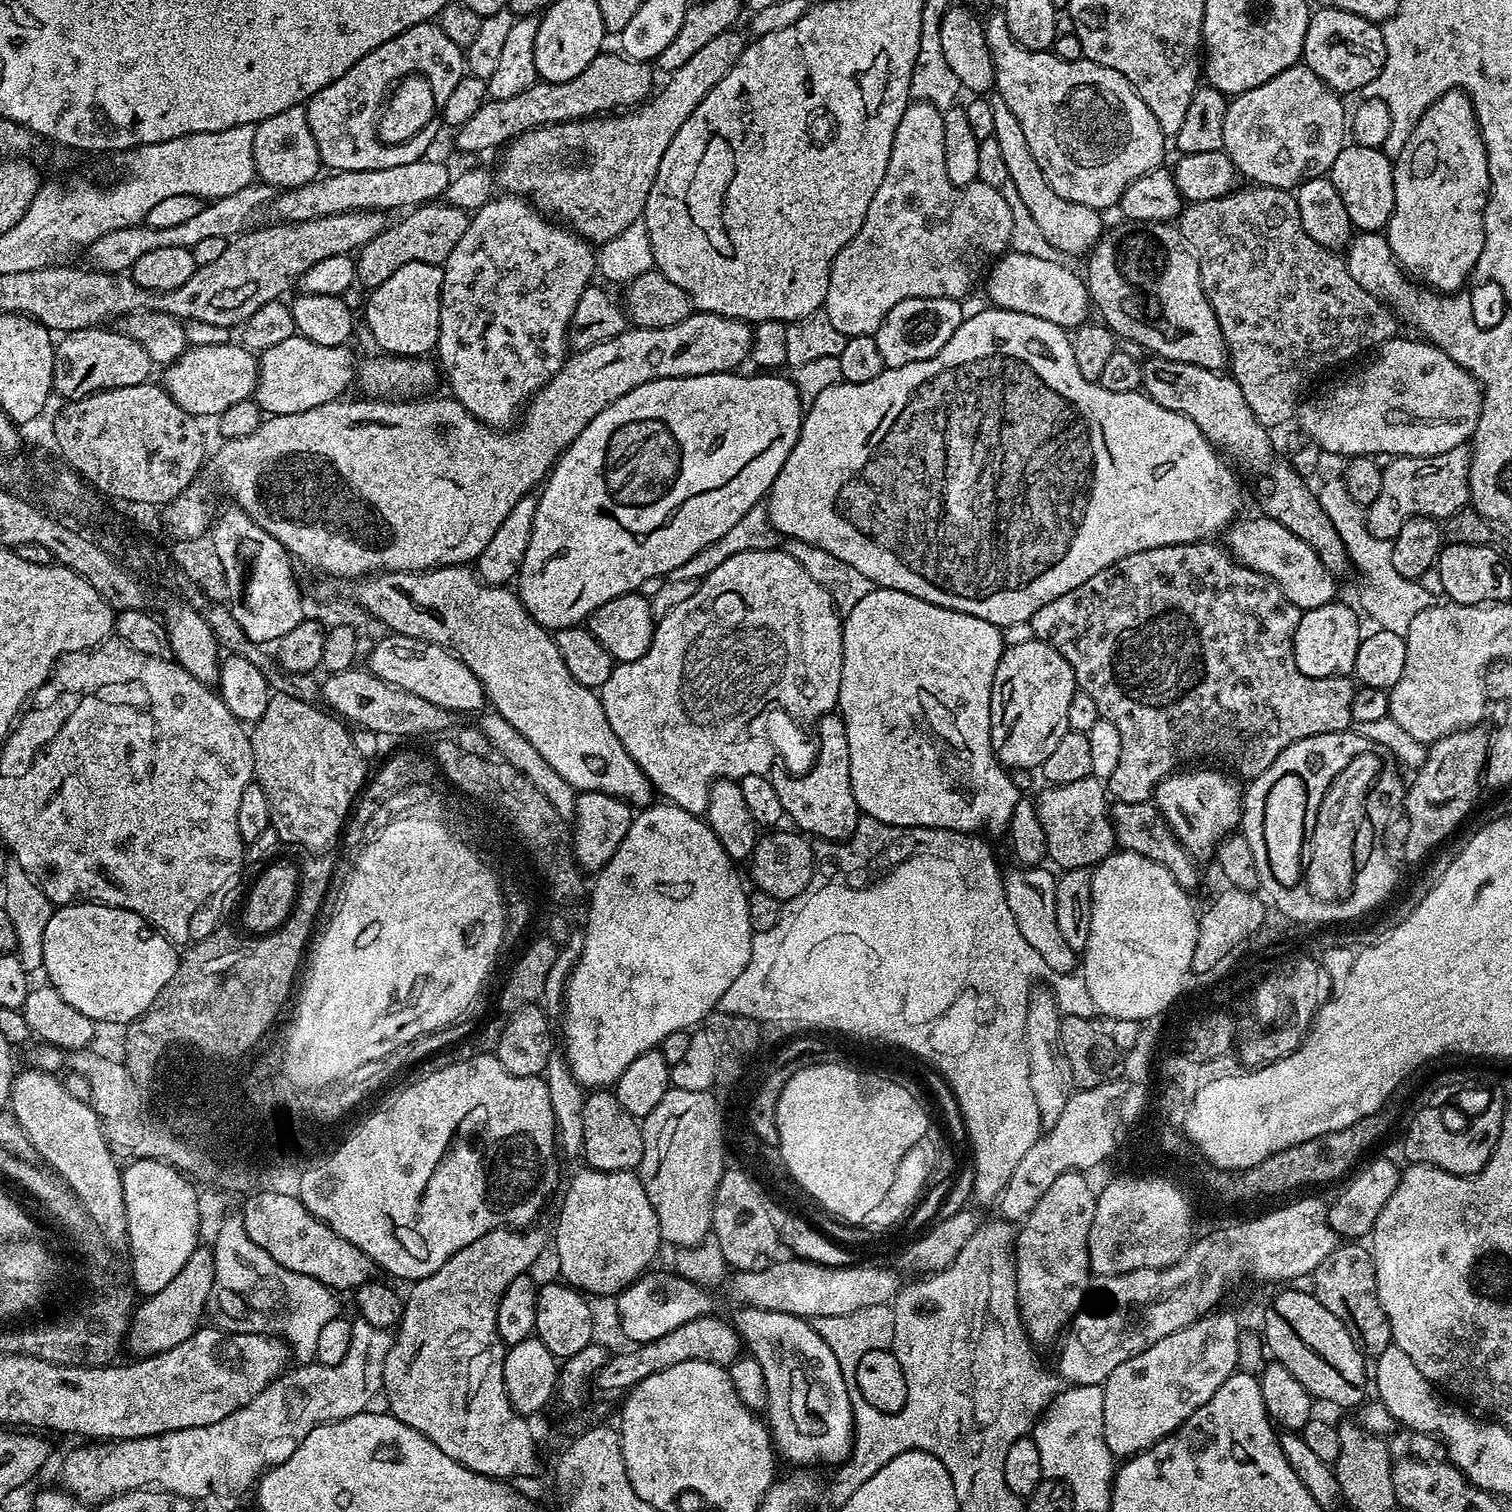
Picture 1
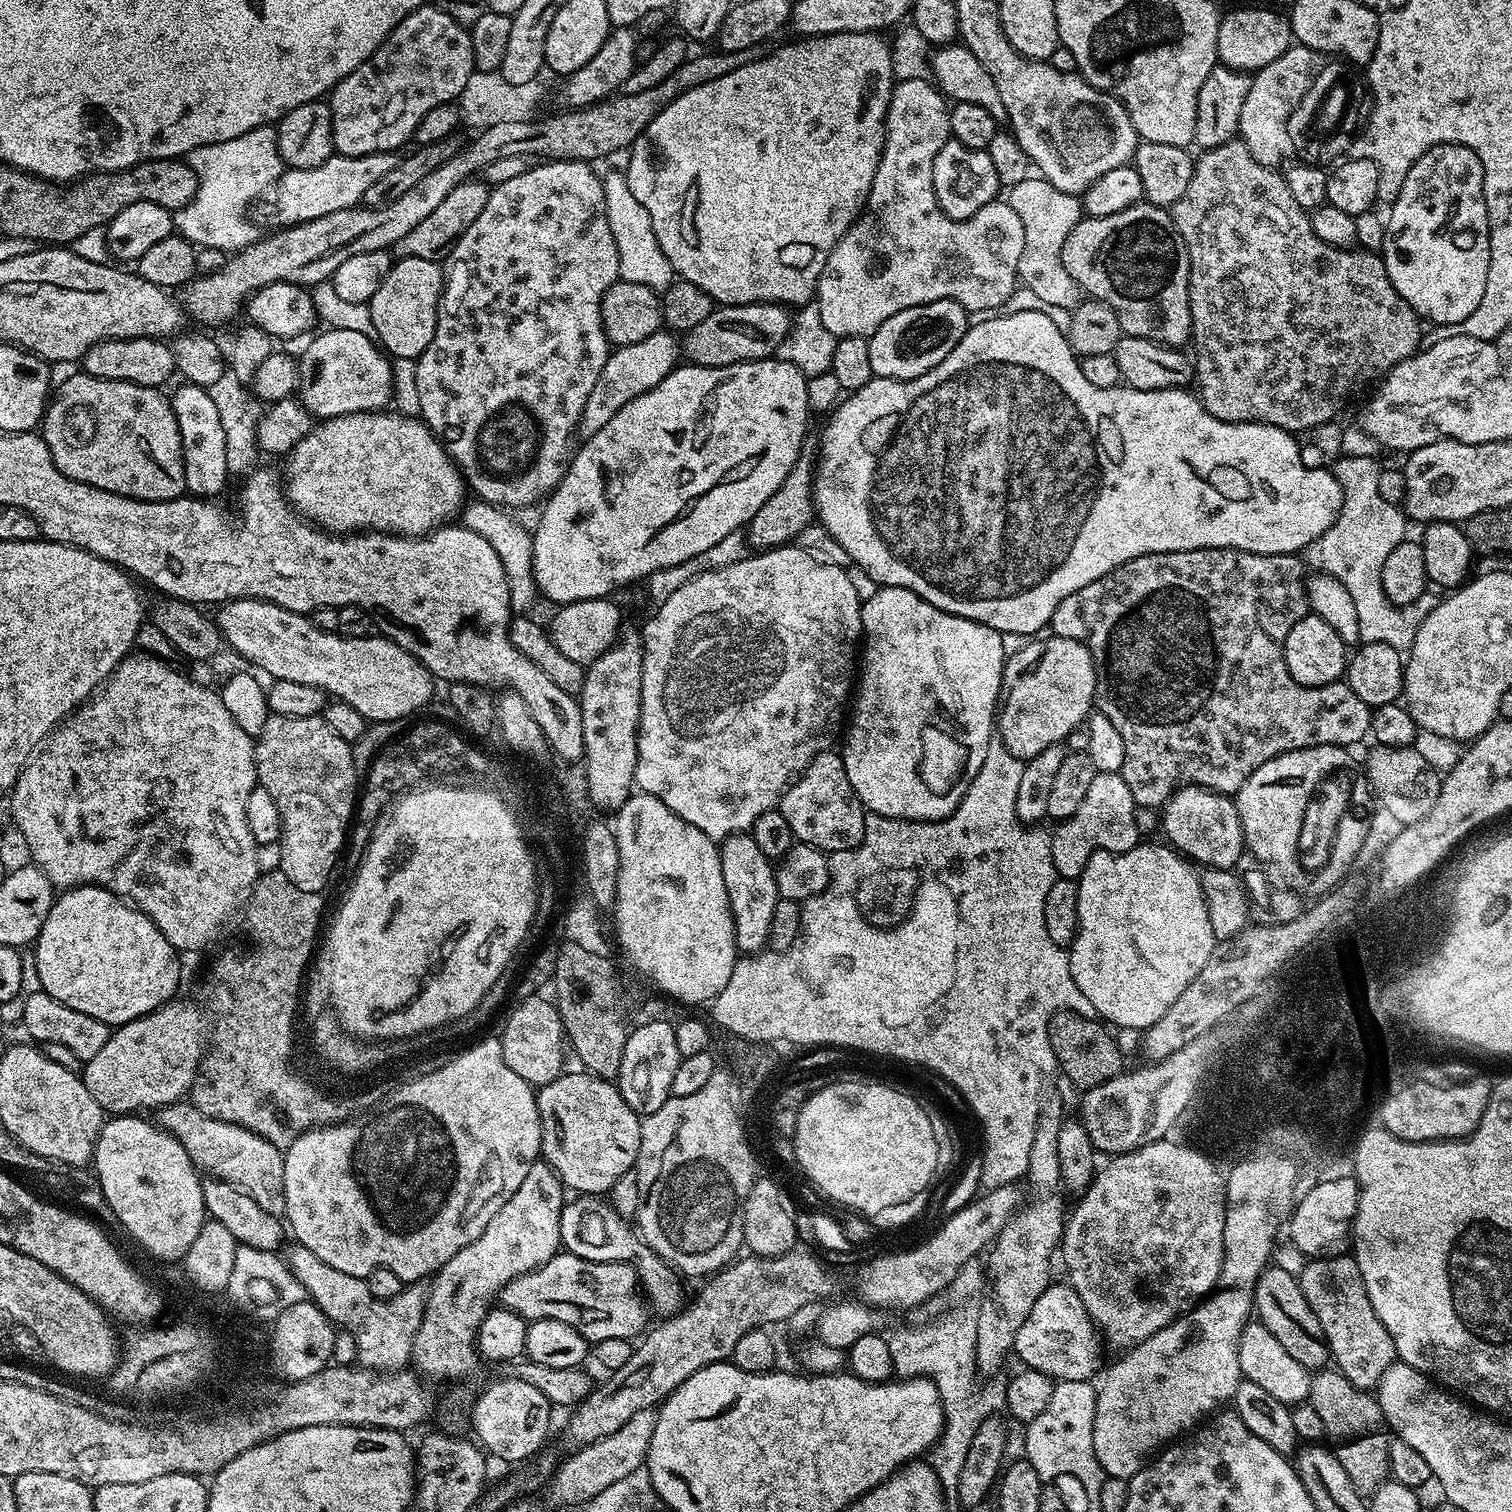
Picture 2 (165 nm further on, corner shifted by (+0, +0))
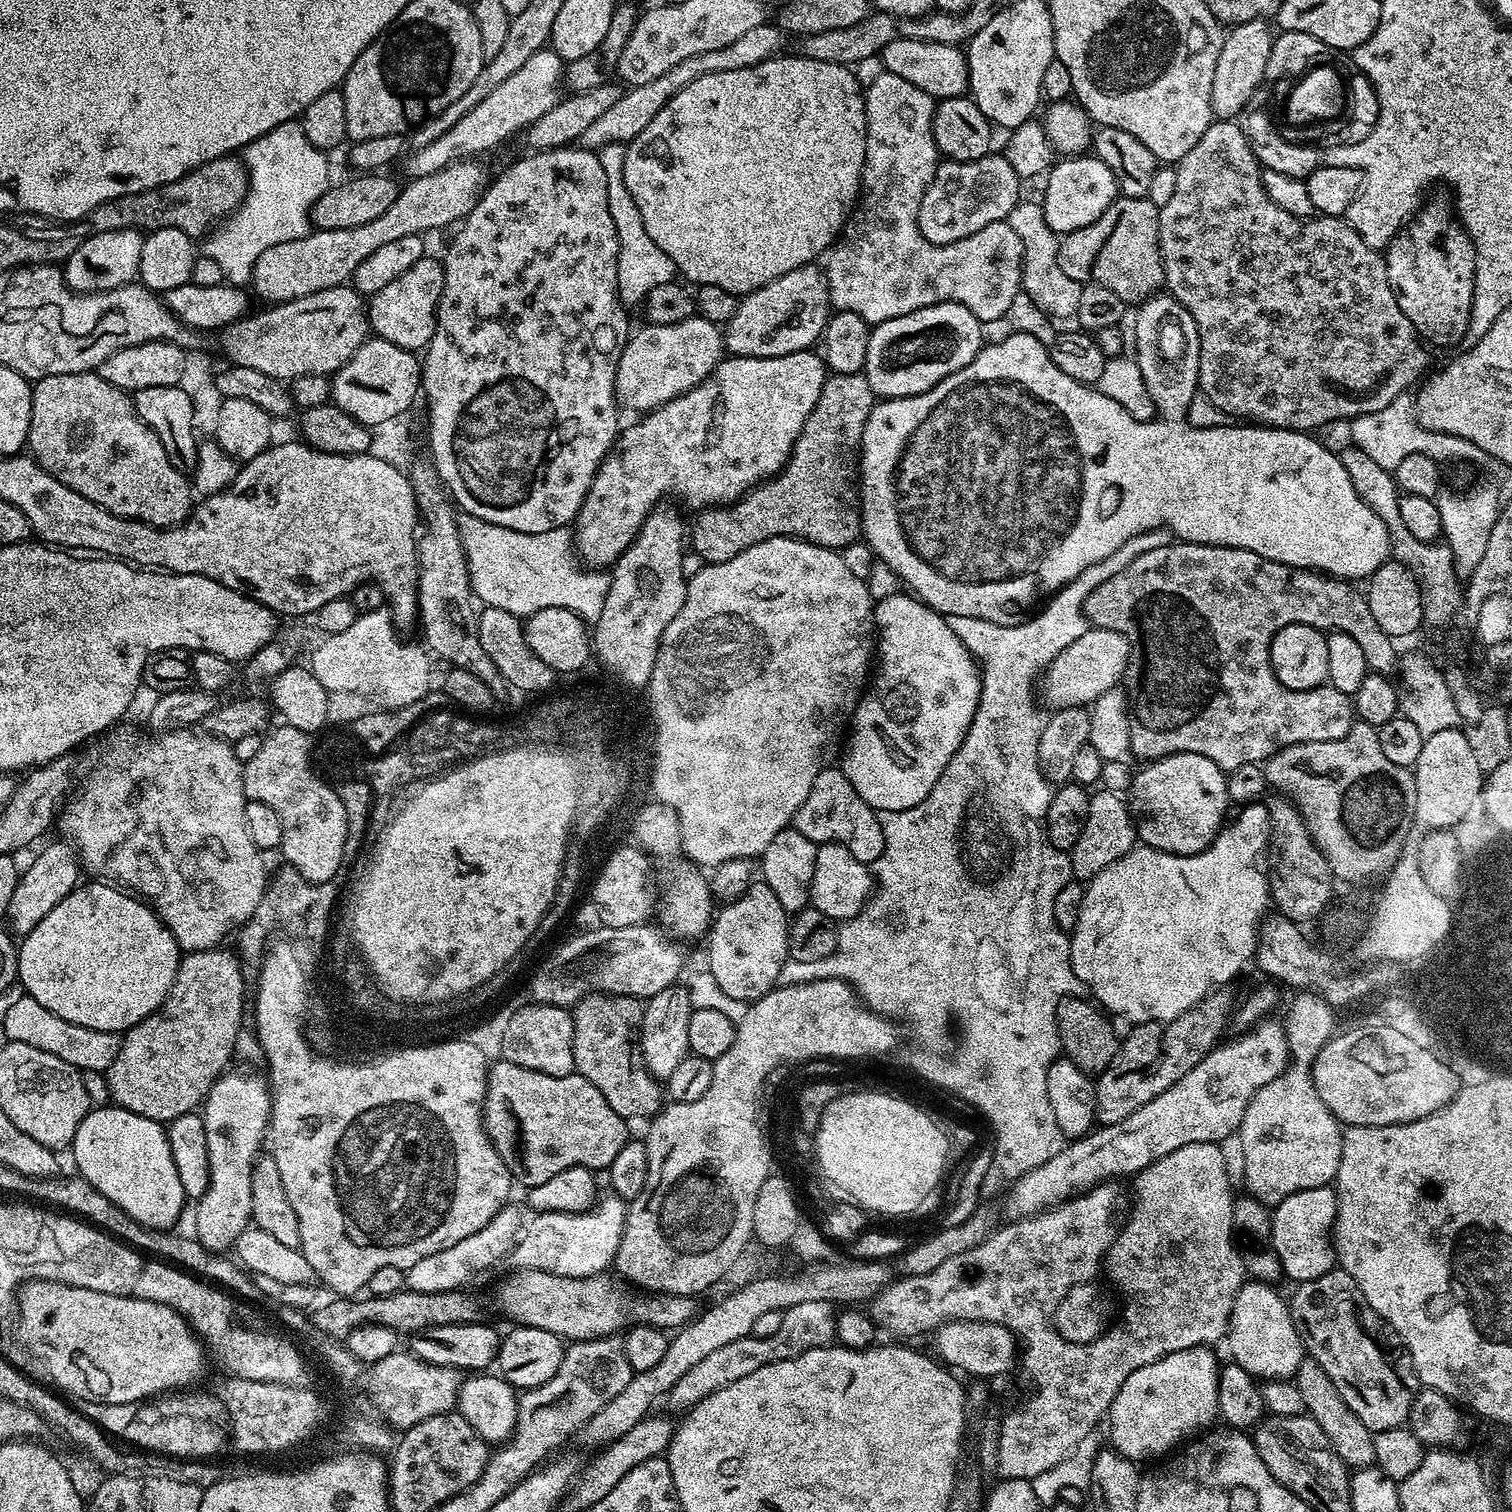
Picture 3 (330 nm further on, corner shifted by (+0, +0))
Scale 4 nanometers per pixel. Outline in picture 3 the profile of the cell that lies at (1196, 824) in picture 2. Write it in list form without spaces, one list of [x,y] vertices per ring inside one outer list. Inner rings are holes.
[[[1179,752],[1145,763],[1132,780],[1130,811],[1139,843],[1179,856],[1206,850],[1220,833],[1229,815],[1228,778],[1210,758]]]

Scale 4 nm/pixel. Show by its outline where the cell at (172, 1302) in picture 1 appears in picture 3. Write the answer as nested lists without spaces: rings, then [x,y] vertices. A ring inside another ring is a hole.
[[[225,1071],[224,1075],[214,1082],[214,1086],[204,1098],[202,1115],[204,1117],[204,1133],[206,1134],[206,1150],[208,1151],[208,1185],[203,1194],[200,1195],[200,1199],[195,1201],[194,1204],[194,1208],[196,1208],[196,1231],[194,1231],[194,1236],[206,1251],[219,1254],[227,1253],[235,1245],[236,1239],[252,1224],[252,1167],[256,1165],[256,1161],[261,1155],[262,1149],[260,1147],[263,1144],[265,1147],[268,1122],[272,1114],[272,1094],[267,1079],[263,1075],[255,1076],[252,1072],[232,1071]]]

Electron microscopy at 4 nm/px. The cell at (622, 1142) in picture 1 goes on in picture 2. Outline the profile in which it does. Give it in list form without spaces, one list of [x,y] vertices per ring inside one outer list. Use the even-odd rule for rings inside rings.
[[[587,1070],[565,1071],[554,1082],[539,1085],[536,1105],[540,1115],[540,1151],[548,1167],[558,1174],[565,1189],[585,1196],[603,1197],[622,1178],[622,1174],[633,1171],[640,1149],[641,1116],[622,1098],[619,1087],[611,1079],[593,1076]]]

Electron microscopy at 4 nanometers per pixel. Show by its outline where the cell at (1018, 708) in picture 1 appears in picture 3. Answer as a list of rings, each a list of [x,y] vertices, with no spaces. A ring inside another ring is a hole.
[[[1089,627],[1088,632],[1082,634],[1082,638],[1070,642],[1070,646],[1066,646],[1066,650],[1062,650],[1062,654],[1058,654],[1058,658],[1054,658],[1054,662],[1050,662],[1050,666],[1044,669],[1042,673],[1042,688],[1044,684],[1045,701],[1043,700],[1043,703],[1052,710],[1091,706],[1098,697],[1106,694],[1106,690],[1117,687],[1125,679],[1128,671],[1129,654],[1130,646],[1126,642],[1126,638],[1122,638],[1122,634],[1118,634],[1114,630],[1106,630],[1105,628]]]

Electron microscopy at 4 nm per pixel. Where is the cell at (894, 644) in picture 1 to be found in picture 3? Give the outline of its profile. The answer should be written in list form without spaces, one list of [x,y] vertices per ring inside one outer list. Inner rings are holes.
[[[898,591],[890,598],[875,601],[874,615],[878,629],[878,667],[875,669],[866,691],[856,704],[850,727],[846,732],[846,743],[842,748],[842,761],[844,760],[842,771],[844,777],[848,779],[850,786],[854,786],[854,790],[858,790],[858,794],[863,800],[870,807],[876,809],[877,813],[910,810],[914,806],[918,806],[918,802],[922,802],[926,798],[926,794],[930,794],[930,790],[934,790],[934,782],[938,782],[938,778],[942,778],[942,770],[946,770],[950,758],[954,758],[954,754],[962,746],[962,742],[970,730],[970,722],[976,713],[976,700],[980,696],[980,668],[974,657],[966,650],[964,643],[958,638],[958,634],[954,634],[954,630],[950,630],[947,619],[932,609],[929,604],[924,604],[917,600],[915,595],[904,595],[903,591]]]

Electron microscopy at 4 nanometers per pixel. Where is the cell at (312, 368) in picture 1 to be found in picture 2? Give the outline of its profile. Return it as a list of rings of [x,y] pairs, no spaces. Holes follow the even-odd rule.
[[[343,326],[315,336],[307,341],[308,349],[298,360],[298,399],[309,414],[314,418],[349,416],[355,412],[379,412],[393,403],[392,360],[372,336]]]

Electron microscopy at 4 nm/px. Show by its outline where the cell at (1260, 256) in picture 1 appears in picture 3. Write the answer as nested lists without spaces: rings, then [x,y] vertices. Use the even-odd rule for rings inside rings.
[[[1213,119],[1206,134],[1198,138],[1197,144],[1178,161],[1175,169],[1177,177],[1174,194],[1170,195],[1164,204],[1159,205],[1160,253],[1164,263],[1164,282],[1173,298],[1182,306],[1186,306],[1186,310],[1190,310],[1190,318],[1194,318],[1194,326],[1198,326],[1200,357],[1196,383],[1199,391],[1214,406],[1218,406],[1218,410],[1224,413],[1225,417],[1241,416],[1244,419],[1241,421],[1255,422],[1260,426],[1291,428],[1293,432],[1311,433],[1326,422],[1352,420],[1390,406],[1398,397],[1409,391],[1407,388],[1412,383],[1415,385],[1429,371],[1429,349],[1414,330],[1410,318],[1402,314],[1402,306],[1398,306],[1398,298],[1390,286],[1387,259],[1377,249],[1366,246],[1366,242],[1362,242],[1362,238],[1353,230],[1347,219],[1319,214],[1311,218],[1301,218],[1294,214],[1286,214],[1282,206],[1274,206],[1274,202],[1270,202],[1262,186],[1260,162],[1236,120]]]

